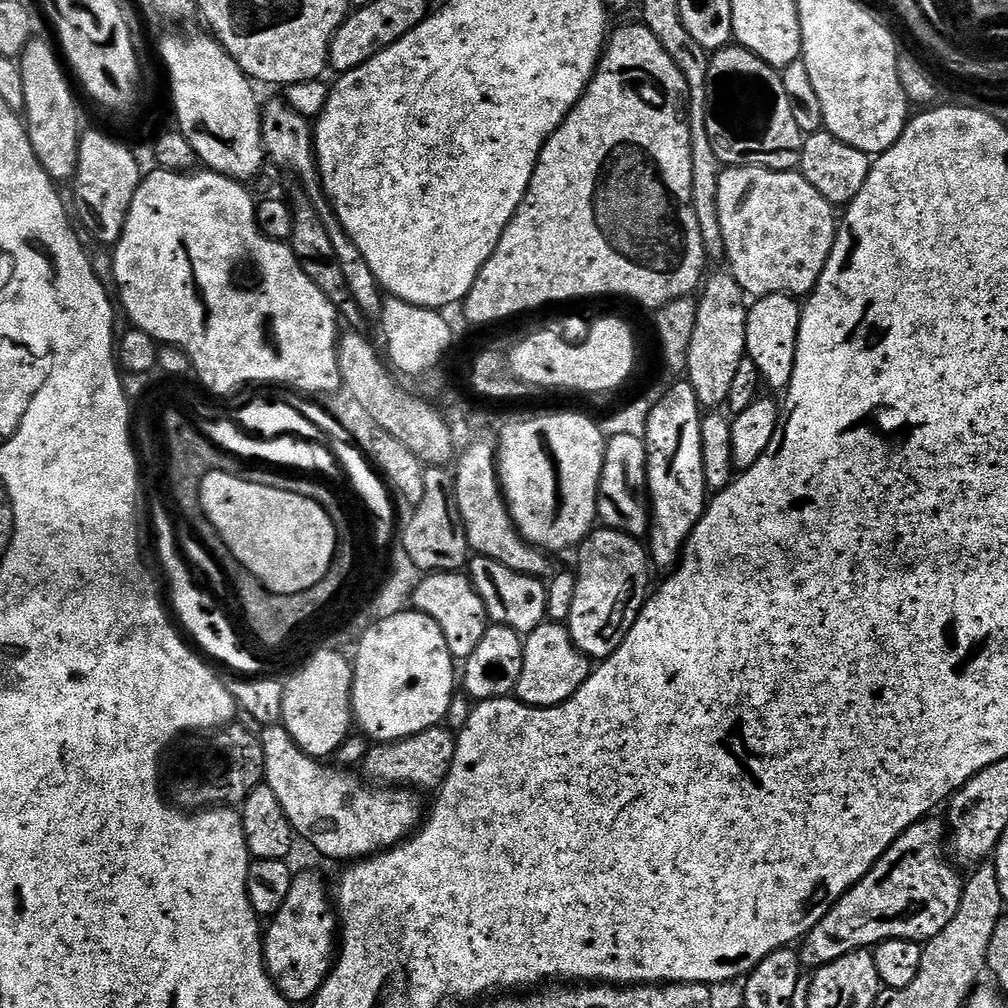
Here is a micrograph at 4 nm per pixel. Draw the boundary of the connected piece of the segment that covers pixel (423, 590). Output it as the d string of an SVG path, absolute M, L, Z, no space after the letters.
M433 572L425 575L412 595L412 608L438 622L446 638L446 646L450 646L452 659L457 662L463 662L470 654L474 654L490 623L488 611L477 594L476 587L467 575L460 572Z

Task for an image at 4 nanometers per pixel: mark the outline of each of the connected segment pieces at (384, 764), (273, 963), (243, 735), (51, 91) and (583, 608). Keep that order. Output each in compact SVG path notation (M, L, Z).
M437 726L422 730L422 734L414 734L410 738L373 743L362 765L363 779L376 786L399 786L409 790L439 789L454 762L456 738L457 733L451 728Z
M297 871L292 878L290 894L286 902L282 902L282 910L271 917L269 926L263 933L264 964L268 968L268 976L274 986L293 1005L303 1000L312 1000L318 989L324 984L328 973L334 967L334 957L338 952L338 921L330 888L324 885L324 880L316 872Z
M239 722L219 730L180 738L167 749L162 764L162 788L173 805L180 805L180 792L196 792L196 810L239 806L264 780L264 748L259 735Z
M33 38L25 45L18 63L22 70L22 83L26 85L24 112L34 154L46 175L54 182L61 182L60 180L71 181L75 177L82 127L80 128L80 112L76 109L72 88L64 77L65 65L57 49L53 48L46 41Z
M607 526L589 532L579 545L580 568L575 569L574 606L566 627L577 650L593 661L605 660L626 638L650 595L650 553L637 537Z

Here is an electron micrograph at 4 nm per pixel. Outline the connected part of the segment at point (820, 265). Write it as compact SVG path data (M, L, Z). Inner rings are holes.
M728 166L721 171L717 200L726 264L741 290L752 298L783 292L797 298L807 297L815 288L836 241L838 212L832 203L822 198L799 170L779 172L747 166Z

